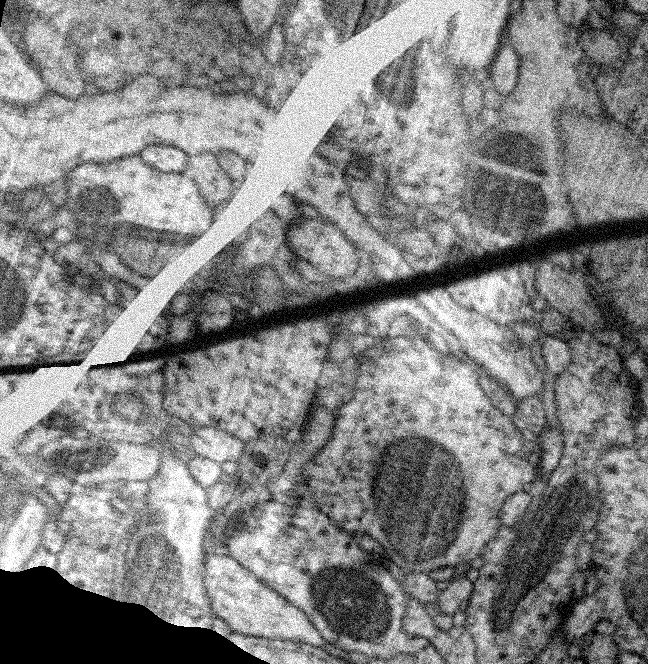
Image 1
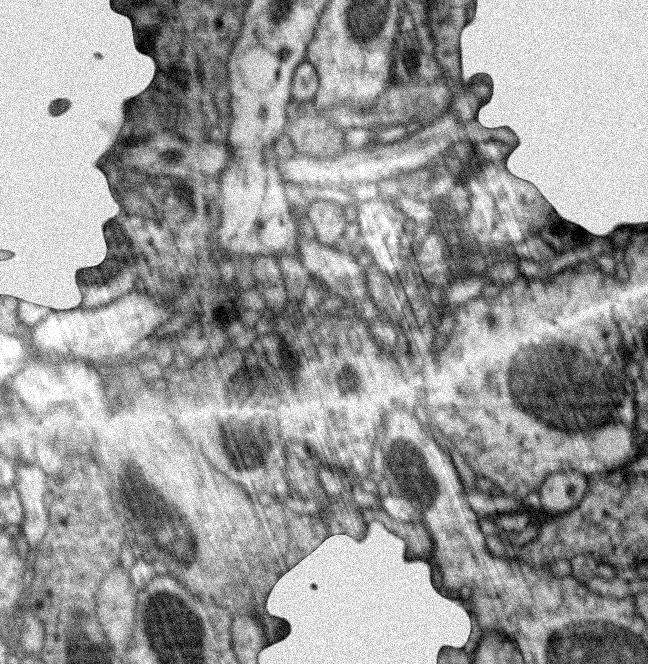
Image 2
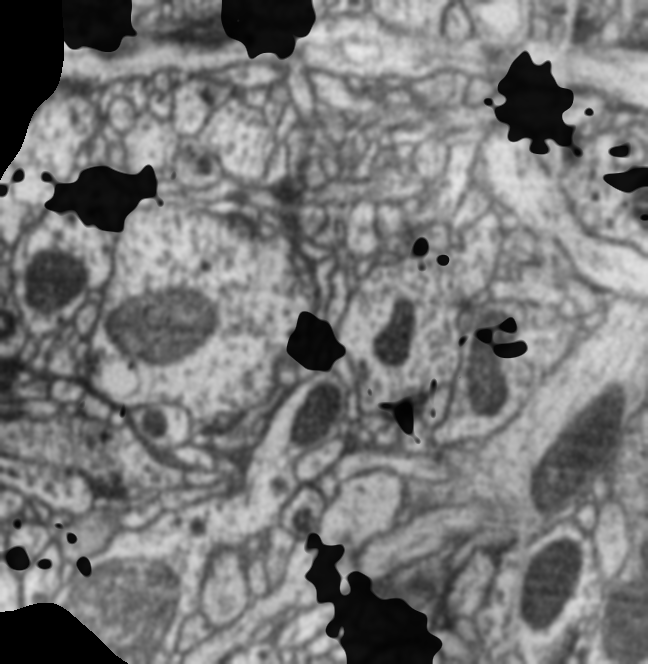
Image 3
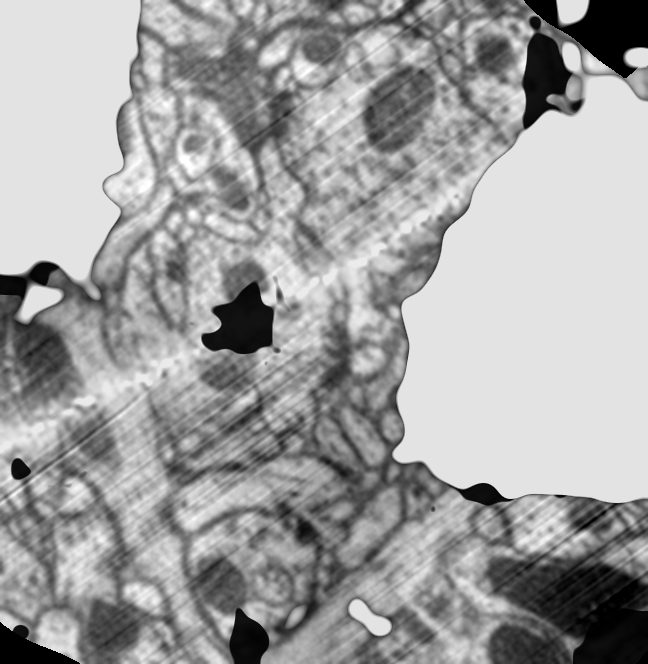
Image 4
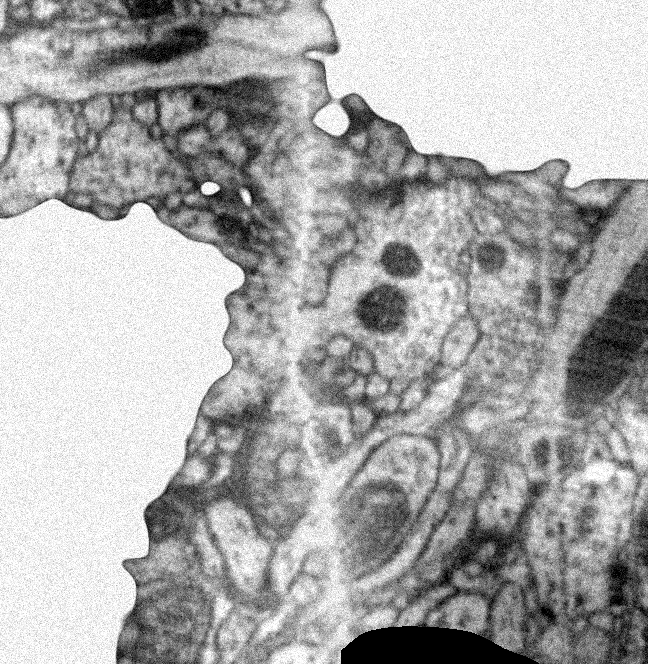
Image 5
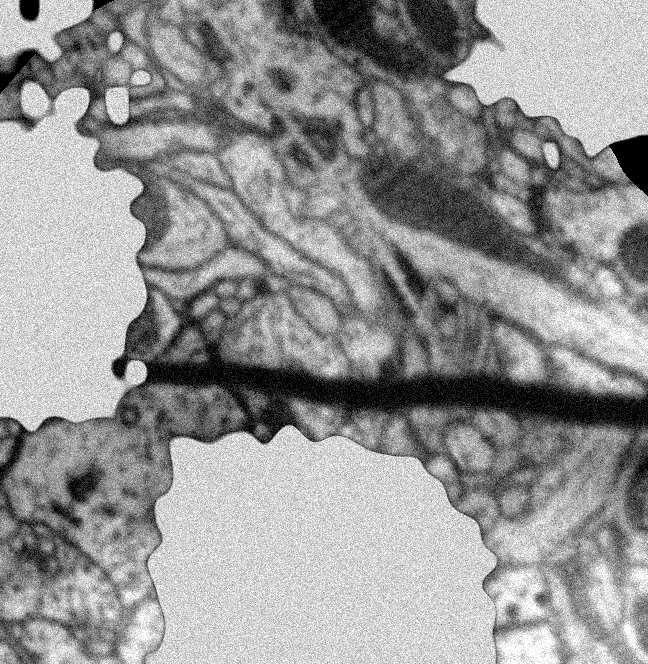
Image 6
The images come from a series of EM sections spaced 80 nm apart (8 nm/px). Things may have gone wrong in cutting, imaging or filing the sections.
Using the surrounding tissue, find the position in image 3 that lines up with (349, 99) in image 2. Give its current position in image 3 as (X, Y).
(410, 47)

